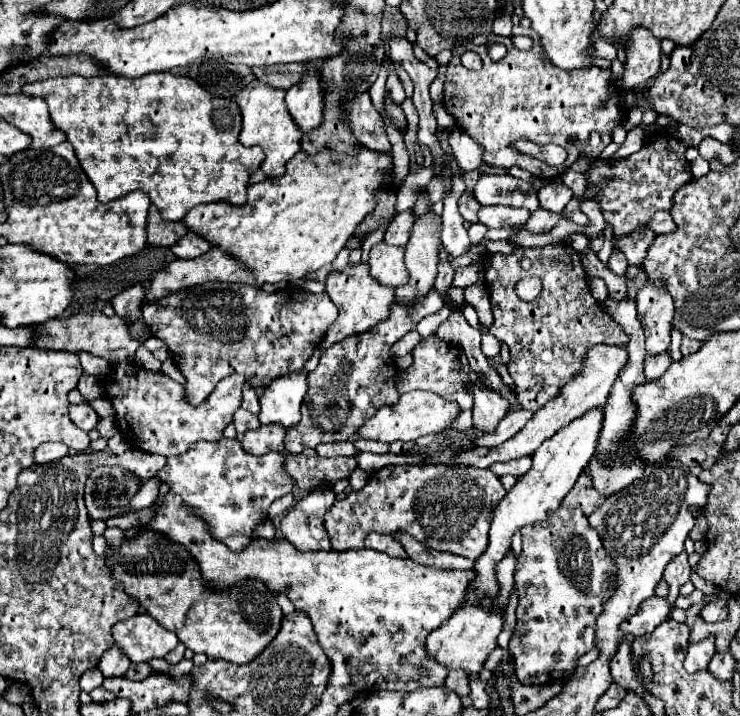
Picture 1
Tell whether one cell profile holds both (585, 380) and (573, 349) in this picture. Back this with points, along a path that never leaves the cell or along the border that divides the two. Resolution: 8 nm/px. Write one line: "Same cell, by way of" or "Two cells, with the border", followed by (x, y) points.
Two cells, with the border (533, 413), (545, 406), (550, 399), (558, 396), (565, 387), (565, 384), (575, 374), (581, 372), (585, 358), (591, 348), (598, 345), (626, 347)

